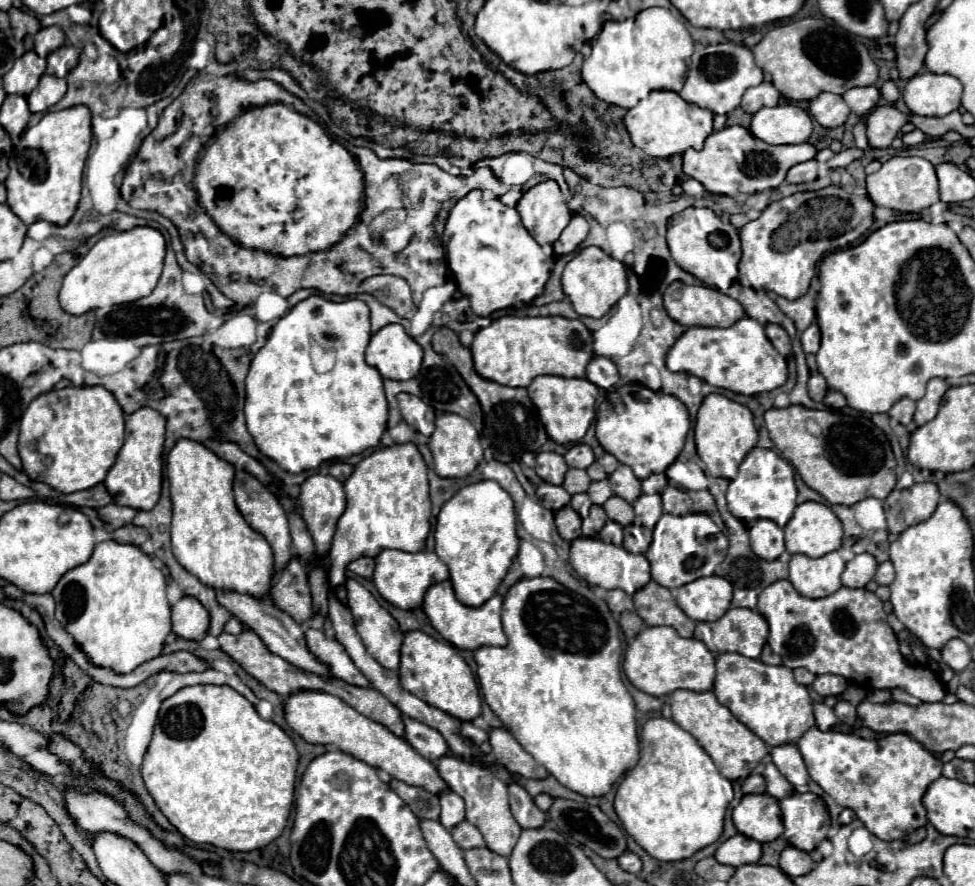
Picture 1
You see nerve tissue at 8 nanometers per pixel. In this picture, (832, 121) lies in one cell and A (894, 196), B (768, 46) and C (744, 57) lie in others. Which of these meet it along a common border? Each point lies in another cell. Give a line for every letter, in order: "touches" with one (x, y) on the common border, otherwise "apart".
A: apart
B: touches (828, 92)
C: apart

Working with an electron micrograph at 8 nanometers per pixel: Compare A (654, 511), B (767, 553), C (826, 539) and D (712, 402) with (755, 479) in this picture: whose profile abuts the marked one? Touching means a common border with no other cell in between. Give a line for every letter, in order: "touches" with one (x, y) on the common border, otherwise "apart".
A: apart
B: touches (767, 519)
C: touches (791, 516)
D: touches (742, 462)

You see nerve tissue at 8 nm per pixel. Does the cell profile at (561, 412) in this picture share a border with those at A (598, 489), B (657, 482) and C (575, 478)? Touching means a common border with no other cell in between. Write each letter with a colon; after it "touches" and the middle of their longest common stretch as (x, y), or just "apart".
A: apart
B: apart
C: apart

